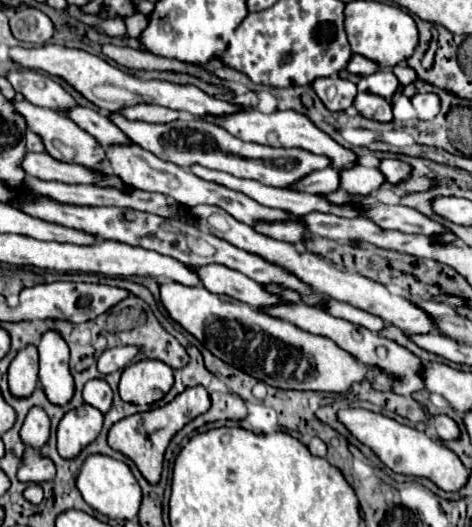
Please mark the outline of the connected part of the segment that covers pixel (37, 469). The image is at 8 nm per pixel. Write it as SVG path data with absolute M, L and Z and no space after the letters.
M27 448L23 456L23 468L19 468L17 478L23 484L43 484L55 478L55 466L33 448Z

